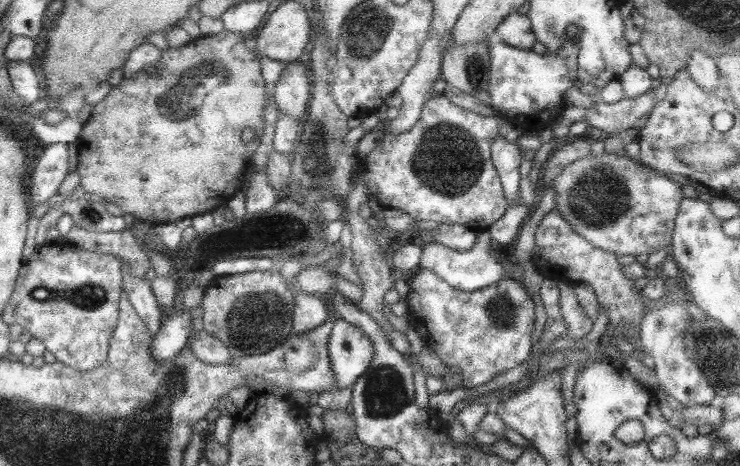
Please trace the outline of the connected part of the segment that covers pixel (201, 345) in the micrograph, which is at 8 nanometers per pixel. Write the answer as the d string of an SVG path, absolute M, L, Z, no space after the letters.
M204 329L195 332L190 340L195 356L207 364L231 364L234 354L229 347Z

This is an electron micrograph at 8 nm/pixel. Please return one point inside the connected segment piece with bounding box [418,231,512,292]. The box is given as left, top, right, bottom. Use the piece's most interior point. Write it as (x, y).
(467, 271)

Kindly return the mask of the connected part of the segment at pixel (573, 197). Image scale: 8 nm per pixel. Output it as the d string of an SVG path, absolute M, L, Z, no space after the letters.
M601 153L598 156L584 156L573 163L567 164L559 176L551 181L552 192L555 195L555 208L561 218L569 223L573 232L581 236L587 244L603 252L621 256L638 256L652 254L670 245L670 235L673 230L673 220L683 200L678 184L668 180L663 174L657 173L640 163L635 158L619 157L615 154Z

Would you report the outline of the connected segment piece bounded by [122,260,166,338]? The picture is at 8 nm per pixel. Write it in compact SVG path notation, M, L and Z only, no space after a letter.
M122 260L122 268L124 271L124 290L125 295L129 297L131 305L136 309L136 312L145 321L145 324L151 330L153 338L161 330L161 326L166 319L166 316L157 302L157 297L153 292L151 285L133 276L130 271L130 266Z

